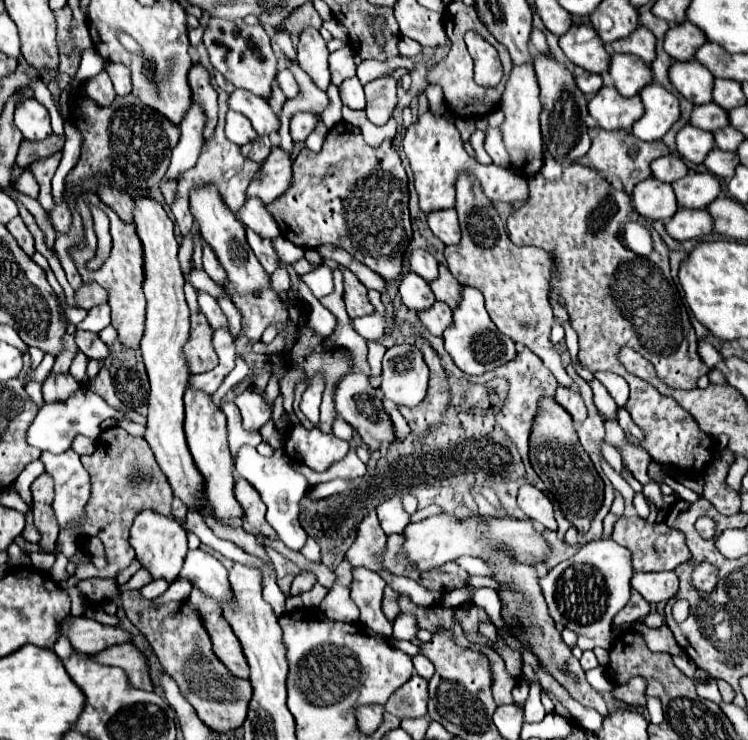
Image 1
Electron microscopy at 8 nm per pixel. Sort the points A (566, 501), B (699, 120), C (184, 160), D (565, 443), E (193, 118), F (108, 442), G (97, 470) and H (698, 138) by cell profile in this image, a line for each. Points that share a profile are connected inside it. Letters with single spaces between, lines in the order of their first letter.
A D
B
C E
F G
H

